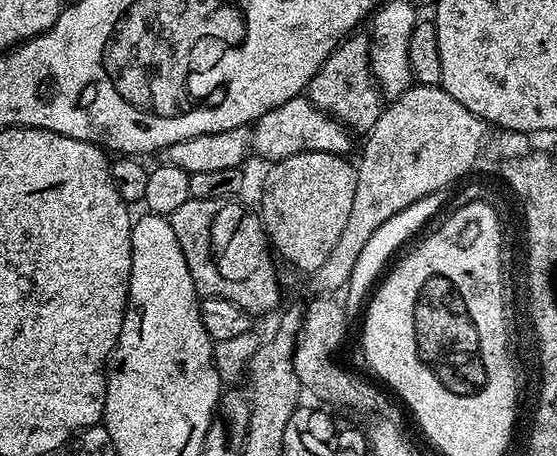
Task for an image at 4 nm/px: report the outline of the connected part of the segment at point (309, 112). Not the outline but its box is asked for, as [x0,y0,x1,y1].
[251,96,354,163]

